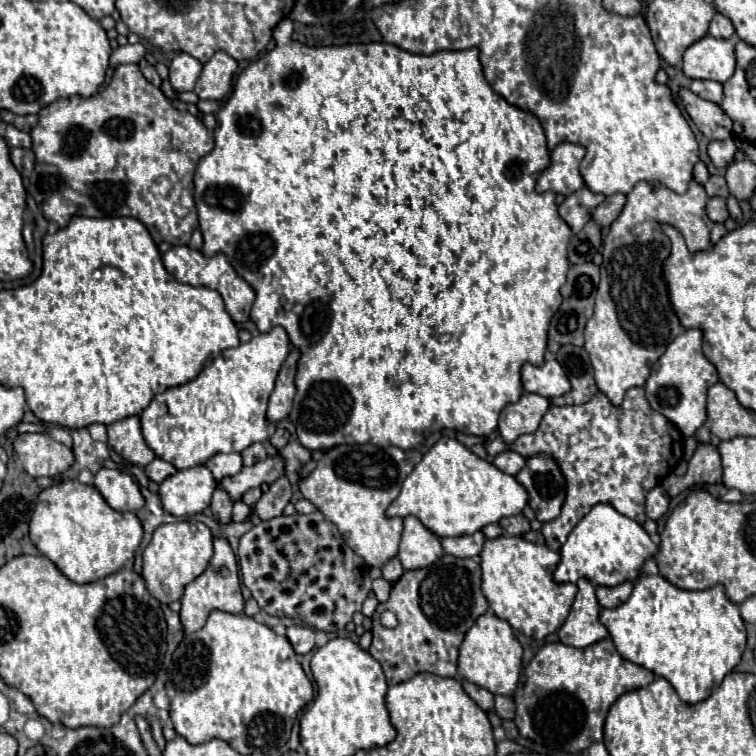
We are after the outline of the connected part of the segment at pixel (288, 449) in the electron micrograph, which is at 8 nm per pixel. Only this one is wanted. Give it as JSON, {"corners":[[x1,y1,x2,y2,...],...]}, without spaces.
{"corners":[[289,442,279,454,285,460,285,474,287,476,299,472,301,466,311,460,311,452,307,448,303,448,299,442]]}

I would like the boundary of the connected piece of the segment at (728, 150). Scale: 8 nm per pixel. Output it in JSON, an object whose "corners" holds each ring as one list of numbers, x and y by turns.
{"corners":[[729,138,729,140,721,140,721,142,709,142,709,158,711,162,715,164,715,168,727,168,733,160,735,160,735,152,737,152,737,146,735,142]]}

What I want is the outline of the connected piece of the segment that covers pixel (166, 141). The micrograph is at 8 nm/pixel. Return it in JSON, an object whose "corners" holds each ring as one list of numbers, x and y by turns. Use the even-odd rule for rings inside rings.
{"corners":[[119,64,111,84,91,98,59,98,41,108,31,138,37,160,29,194,49,222,63,228,73,216,131,216,145,224,157,244,163,240,171,244,189,244,197,228,197,210,193,202,195,166,215,144,203,122,189,112,175,110,161,88,155,88,141,74,137,64]]}

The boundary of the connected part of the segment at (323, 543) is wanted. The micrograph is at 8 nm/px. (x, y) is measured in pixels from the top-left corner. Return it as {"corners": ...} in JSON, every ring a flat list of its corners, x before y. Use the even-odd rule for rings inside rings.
{"corners":[[293,514,279,516,267,522,259,522,239,542,239,566,243,584,251,590,253,598,269,616,287,616,299,618,307,626,313,626,323,632,337,634,353,620,353,614,361,610,363,600,371,592,371,576,365,562,349,550,337,528,321,514]]}

